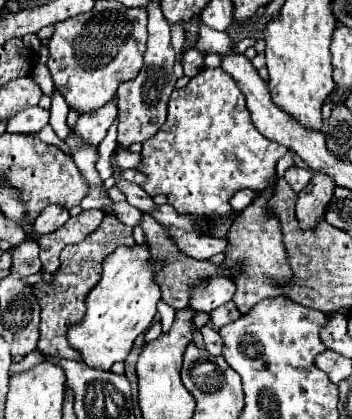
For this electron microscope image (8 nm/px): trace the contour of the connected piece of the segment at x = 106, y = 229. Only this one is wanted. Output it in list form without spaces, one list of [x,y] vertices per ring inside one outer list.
[[[104,215],[98,231],[94,231],[92,235],[88,235],[82,243],[64,247],[62,255],[60,255],[60,269],[54,273],[52,281],[40,281],[32,287],[34,297],[40,303],[40,341],[38,341],[38,349],[42,349],[48,355],[60,357],[60,359],[74,359],[78,361],[78,353],[68,347],[66,343],[66,327],[70,323],[78,323],[78,319],[82,319],[84,311],[86,311],[86,295],[88,291],[100,281],[100,273],[102,273],[102,261],[120,245],[126,247],[134,247],[134,237],[132,237],[132,227],[126,227],[124,223],[120,223],[114,215]]]

